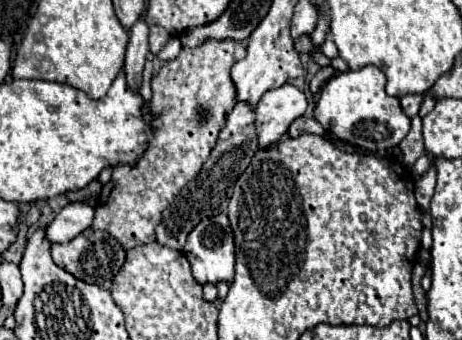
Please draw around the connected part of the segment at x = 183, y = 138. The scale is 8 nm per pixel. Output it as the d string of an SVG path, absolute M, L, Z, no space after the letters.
M209 39L203 45L191 49L183 47L181 53L173 59L167 61L157 75L153 75L151 89L153 89L153 99L151 99L151 109L159 113L155 119L155 135L149 141L147 153L137 161L135 167L129 165L117 165L113 169L113 179L111 179L111 191L105 201L101 201L95 207L95 219L91 223L91 229L97 231L107 231L111 237L115 237L125 251L145 245L155 241L155 225L159 225L159 217L163 215L163 209L171 205L171 201L179 195L179 189L187 185L191 179L199 175L199 169L207 161L211 149L215 147L219 129L223 127L223 121L235 107L235 85L231 81L231 67L235 61L245 57L245 49L237 41L215 41Z

